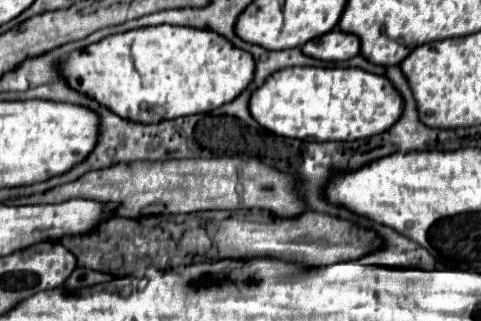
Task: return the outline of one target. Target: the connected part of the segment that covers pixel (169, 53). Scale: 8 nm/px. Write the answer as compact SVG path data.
M151 26L107 36L59 60L59 76L69 88L89 96L113 114L139 124L215 110L241 94L253 80L253 56L211 30Z

